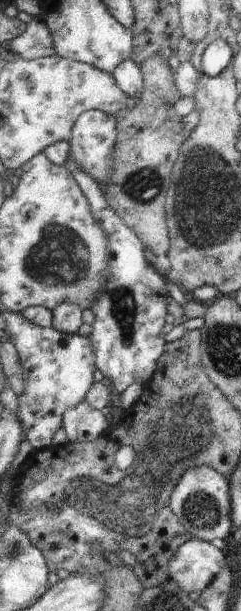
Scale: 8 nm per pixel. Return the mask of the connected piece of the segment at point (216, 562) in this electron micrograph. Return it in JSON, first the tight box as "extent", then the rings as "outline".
{"extent":[169,539,225,594],"outline":[[[191,539],[180,545],[169,560],[169,579],[187,594],[203,591],[225,565],[222,550],[211,542]]]}

